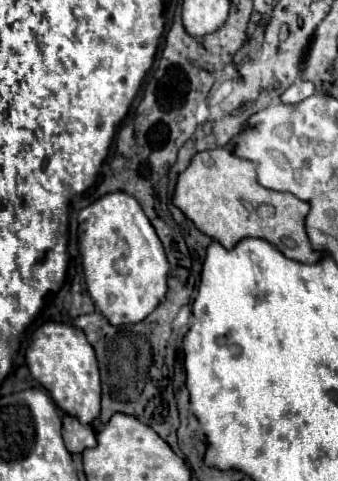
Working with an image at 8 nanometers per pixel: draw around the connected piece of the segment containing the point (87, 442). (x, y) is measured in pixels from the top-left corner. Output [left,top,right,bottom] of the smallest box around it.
[62,415,96,453]

